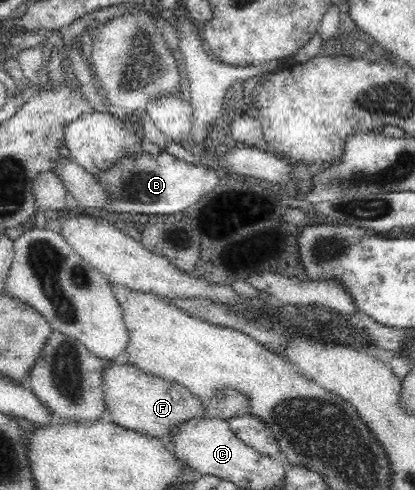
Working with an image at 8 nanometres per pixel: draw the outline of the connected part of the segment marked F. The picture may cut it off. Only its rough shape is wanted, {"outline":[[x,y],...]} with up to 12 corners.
{"outline":[[133,364],[104,369],[115,424],[169,440],[202,401]]}

